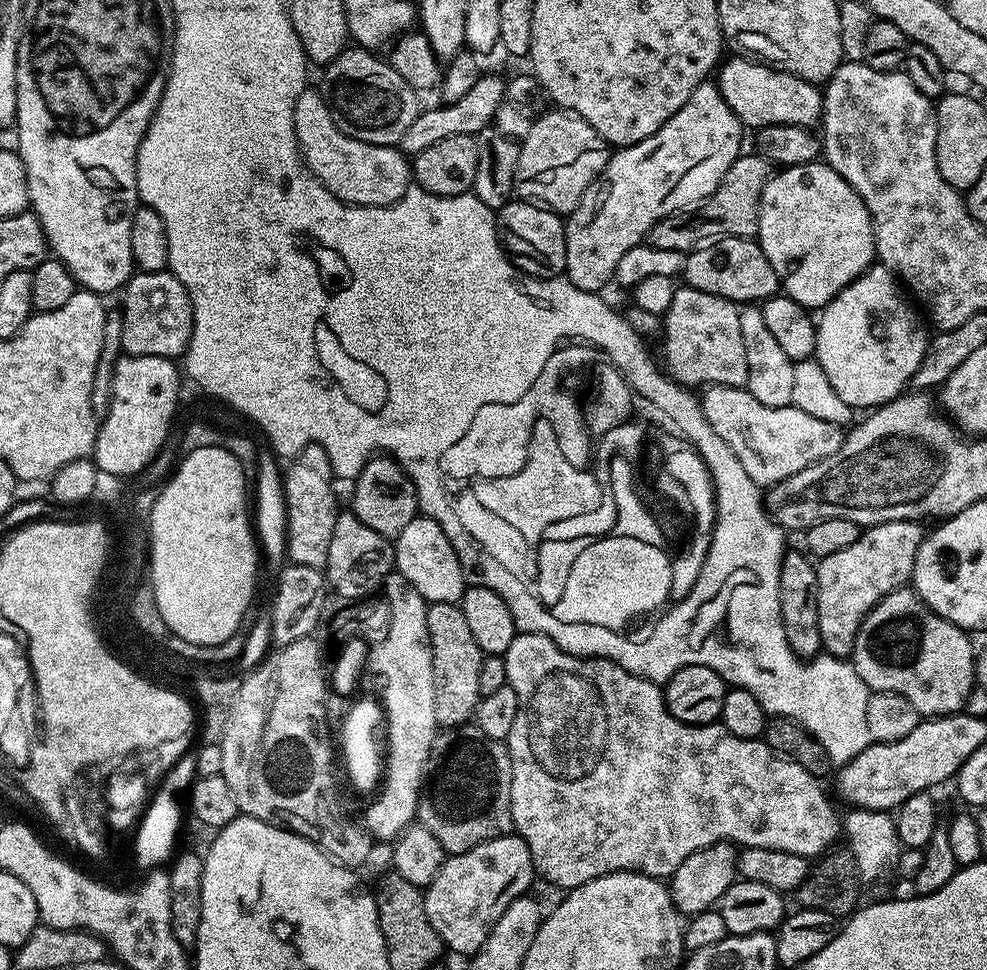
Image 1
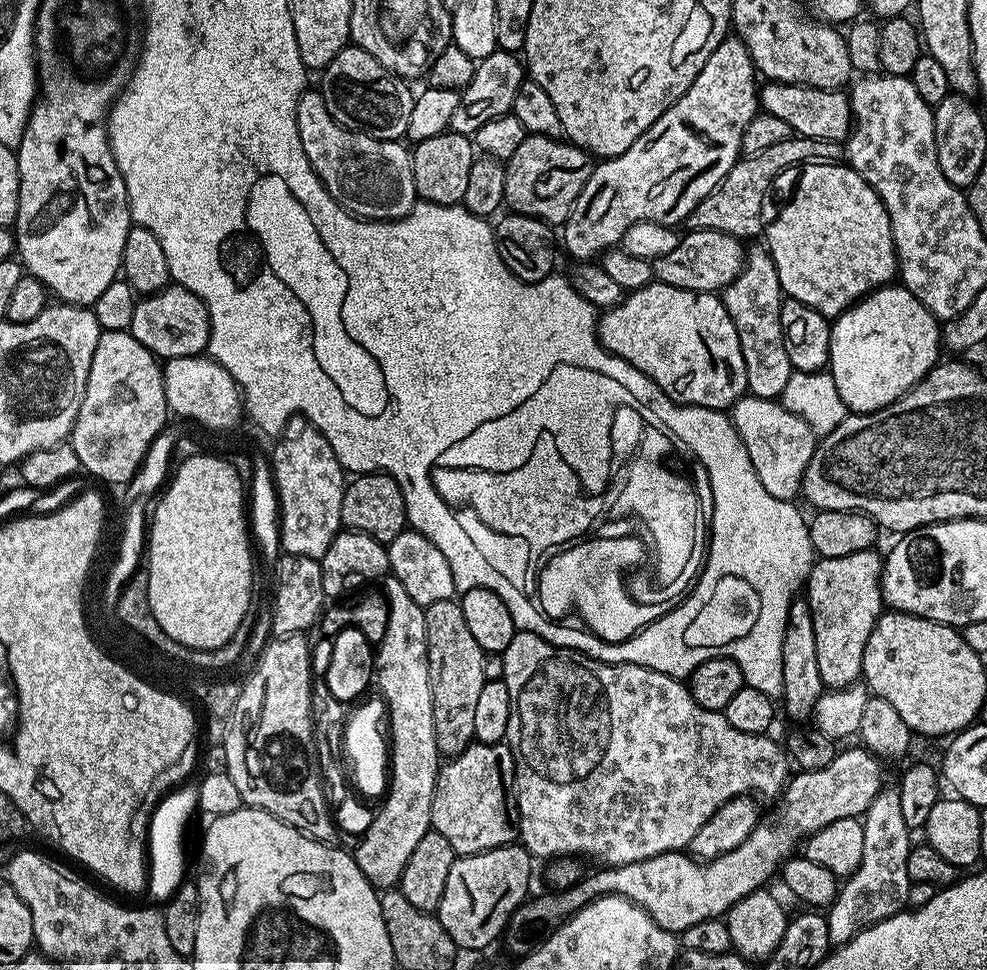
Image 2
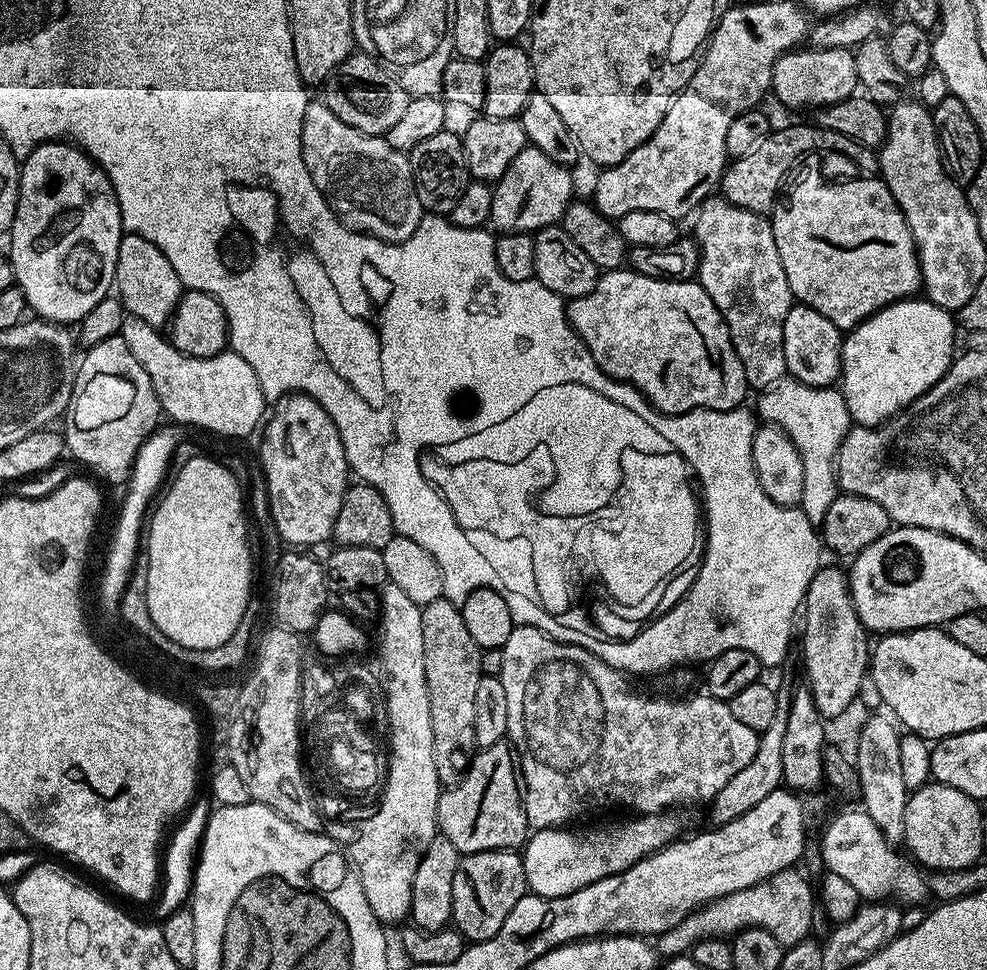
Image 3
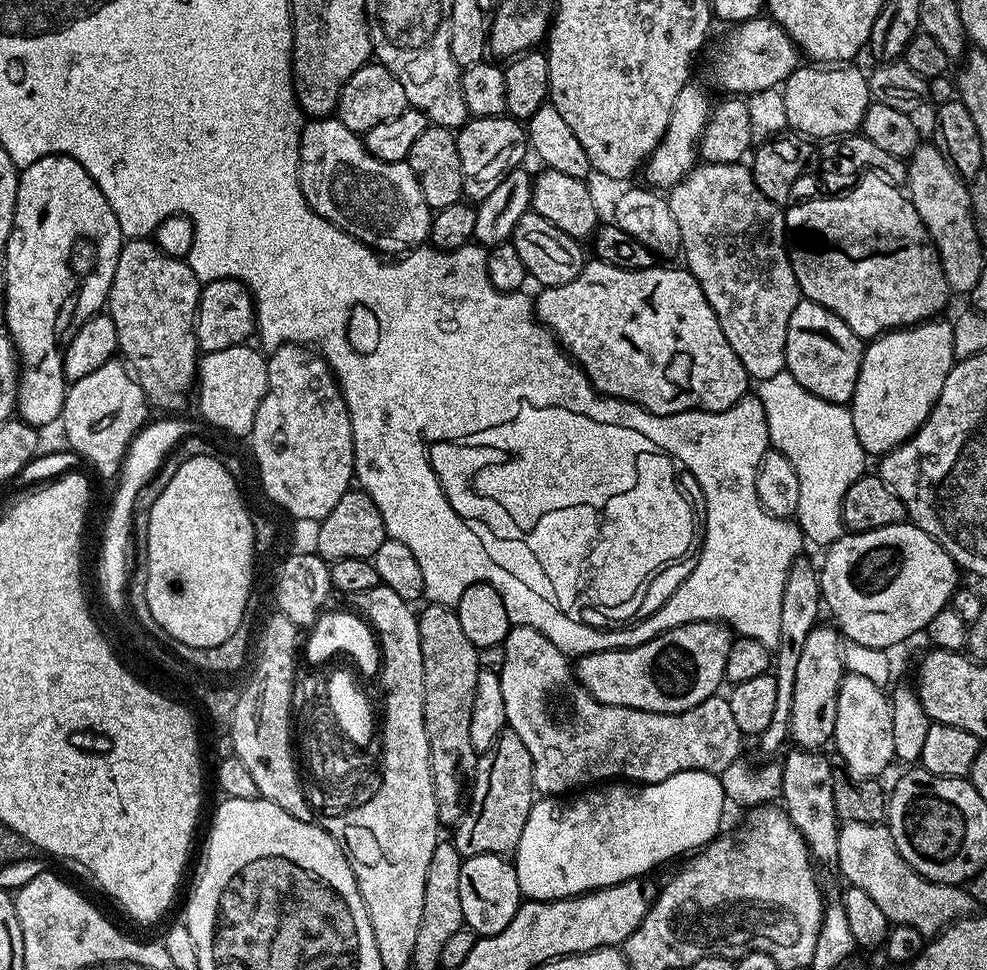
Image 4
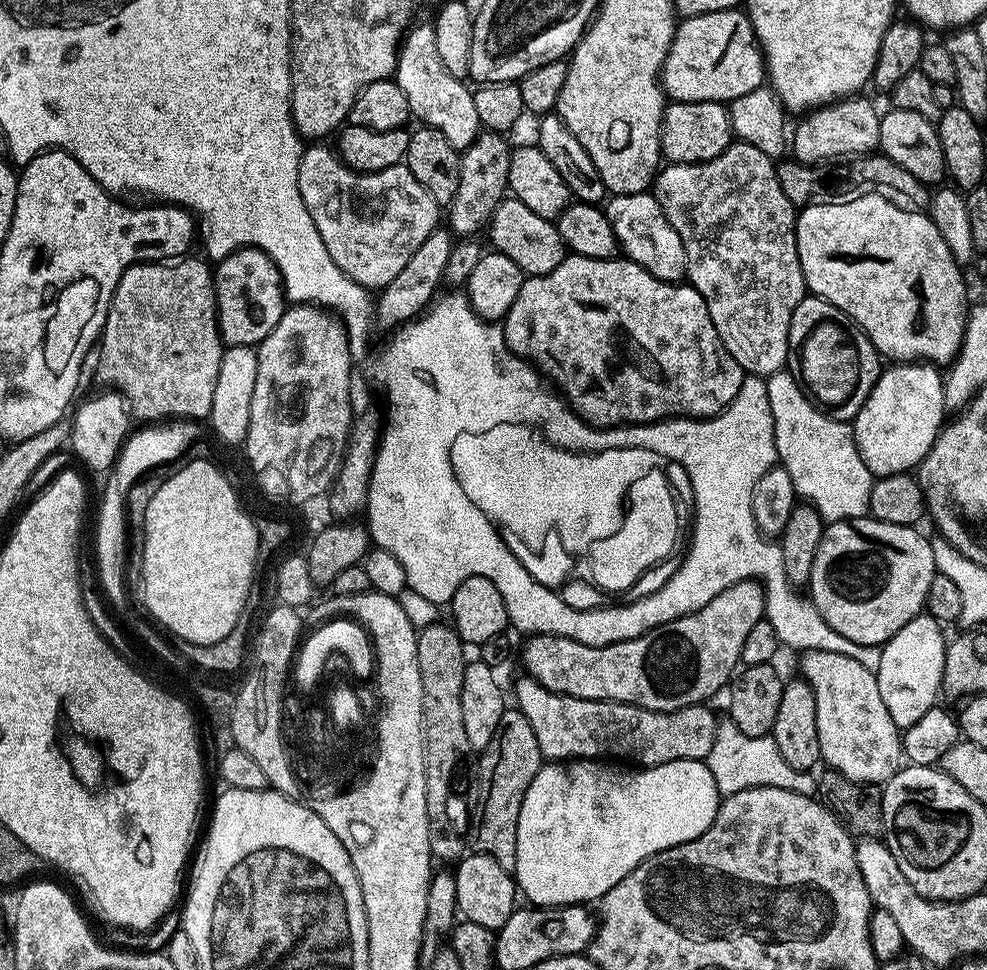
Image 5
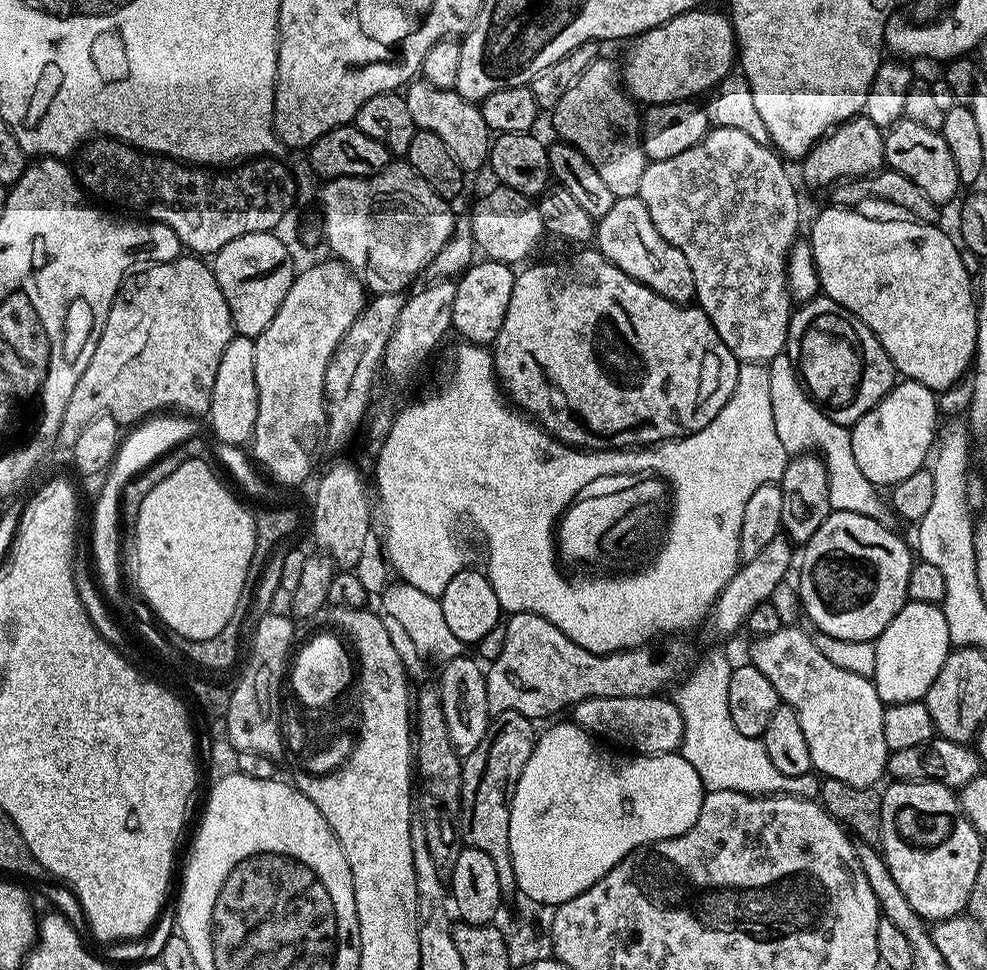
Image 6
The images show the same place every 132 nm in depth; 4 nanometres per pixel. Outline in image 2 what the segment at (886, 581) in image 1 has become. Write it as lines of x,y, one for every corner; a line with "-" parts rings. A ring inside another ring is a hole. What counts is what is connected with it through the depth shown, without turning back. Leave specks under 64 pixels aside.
867,548
858,554
846,554
846,558
817,559
808,571
806,599
814,618
814,639
818,653
818,670
822,673
825,689
848,688
861,679
864,670
866,642
874,630
877,618
885,607
884,595
880,593
880,573
884,570
881,553

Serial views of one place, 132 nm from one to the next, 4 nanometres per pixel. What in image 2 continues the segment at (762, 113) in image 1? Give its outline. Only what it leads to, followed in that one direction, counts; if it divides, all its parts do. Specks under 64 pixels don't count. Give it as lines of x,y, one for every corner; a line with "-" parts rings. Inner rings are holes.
768,82
759,89
758,104
774,118
783,118
797,136
827,140
829,145
836,146
847,141
852,133
852,102
844,90

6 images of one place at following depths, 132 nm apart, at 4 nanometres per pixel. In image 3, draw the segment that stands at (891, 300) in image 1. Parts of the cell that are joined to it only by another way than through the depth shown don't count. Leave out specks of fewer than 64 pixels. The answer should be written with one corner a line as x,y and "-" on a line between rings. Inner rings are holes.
909,298
879,308
857,328
851,329
842,340
840,374
844,401
853,421
857,425
874,428
926,394
926,390
930,390
943,378
953,362
952,343
956,340
956,332
958,333
958,328
954,323
953,313
934,306
926,298

